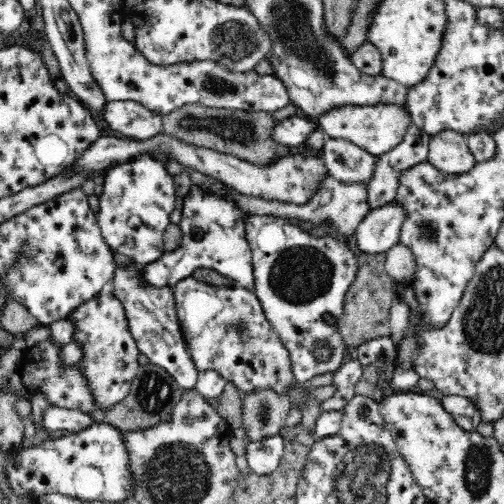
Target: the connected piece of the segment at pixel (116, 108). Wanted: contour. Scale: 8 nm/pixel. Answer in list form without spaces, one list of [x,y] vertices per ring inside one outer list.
[[[134,100],[107,101],[103,120],[112,130],[131,139],[146,140],[163,130],[162,115]]]

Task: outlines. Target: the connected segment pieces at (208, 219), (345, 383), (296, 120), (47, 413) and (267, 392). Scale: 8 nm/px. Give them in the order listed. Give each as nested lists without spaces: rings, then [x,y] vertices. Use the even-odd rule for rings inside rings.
[[[193,184],[188,194],[183,197],[181,212],[181,246],[176,251],[166,252],[159,260],[142,268],[142,285],[173,288],[180,280],[192,276],[196,270],[208,268],[232,279],[236,285],[254,287],[252,252],[244,230],[244,218],[247,214],[236,206],[236,201],[204,191]]]
[[[352,356],[333,374],[331,385],[334,386],[334,394],[320,404],[321,412],[343,410],[344,406],[354,398],[354,388],[363,378],[363,367],[355,356]]]
[[[298,113],[277,122],[272,128],[272,139],[278,144],[294,149],[304,143],[304,140],[317,128],[316,123]]]
[[[48,405],[41,418],[41,426],[54,432],[65,431],[66,434],[80,432],[93,422],[88,413]]]
[[[268,387],[242,395],[242,426],[251,441],[282,433],[290,408],[286,396]]]

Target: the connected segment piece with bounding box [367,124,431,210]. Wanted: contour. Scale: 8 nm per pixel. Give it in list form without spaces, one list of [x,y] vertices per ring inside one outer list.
[[[410,124],[400,144],[396,144],[390,152],[376,156],[374,176],[367,185],[369,210],[395,200],[401,174],[408,167],[428,161],[430,138],[427,132]]]

